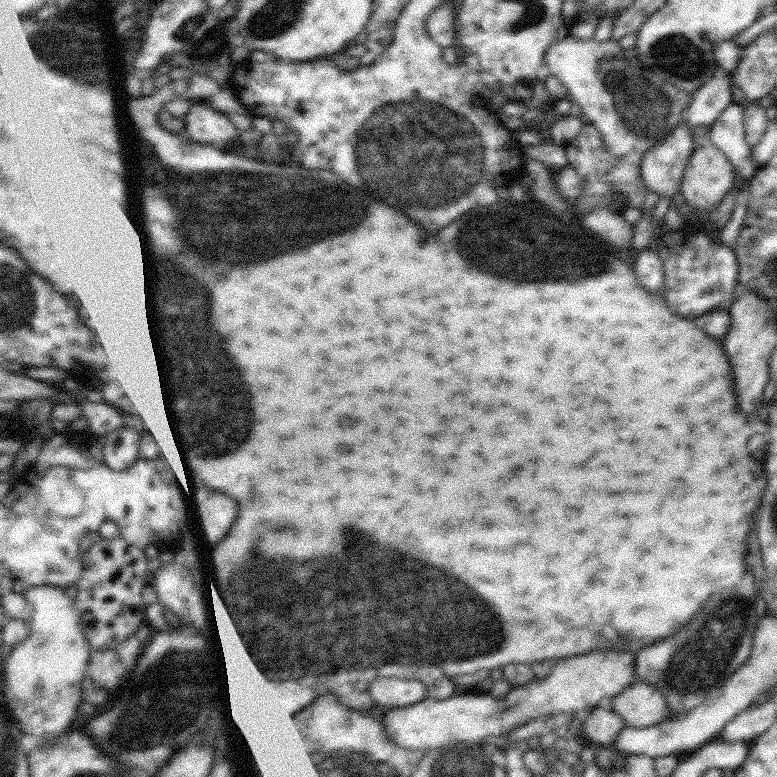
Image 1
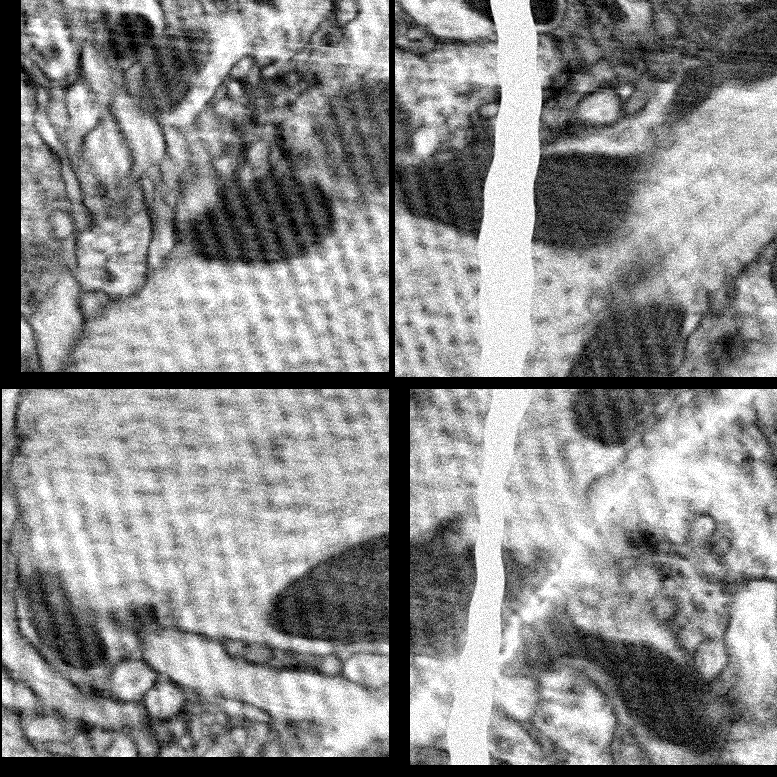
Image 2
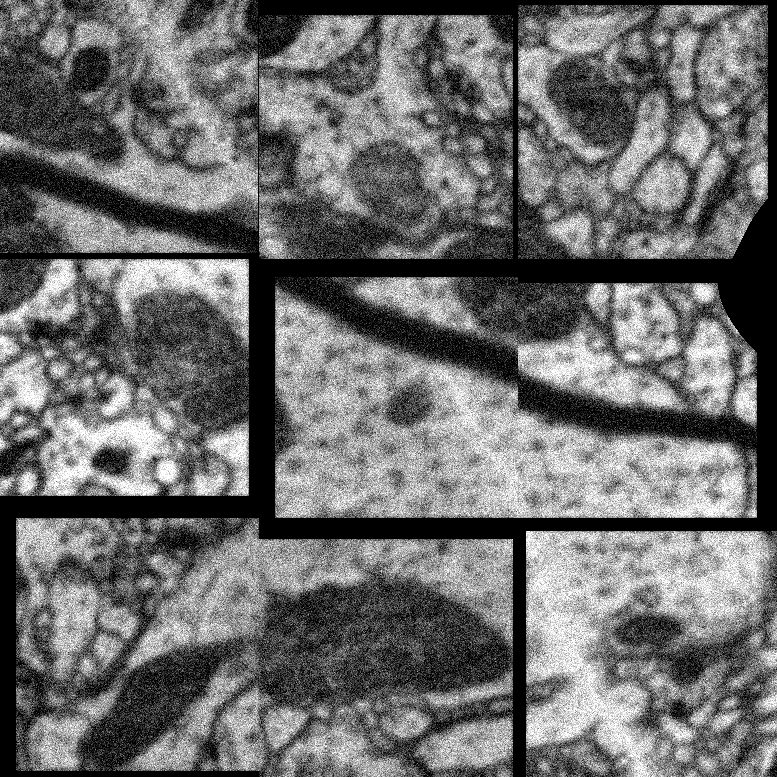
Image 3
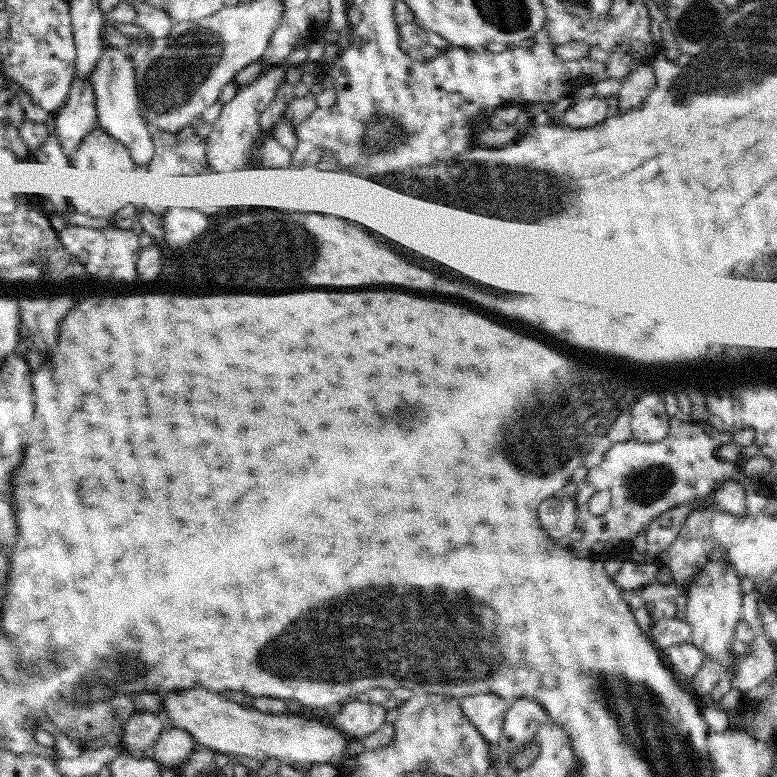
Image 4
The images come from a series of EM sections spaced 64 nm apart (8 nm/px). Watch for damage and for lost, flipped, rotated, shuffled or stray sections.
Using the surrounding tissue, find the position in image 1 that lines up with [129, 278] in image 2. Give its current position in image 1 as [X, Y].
[681, 295]

